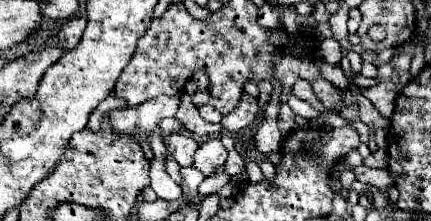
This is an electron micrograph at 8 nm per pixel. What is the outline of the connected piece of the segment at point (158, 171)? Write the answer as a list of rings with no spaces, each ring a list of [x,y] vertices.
[[[150,135],[150,147],[154,153],[154,159],[150,161],[150,187],[156,191],[156,195],[164,201],[176,201],[182,197],[180,185],[166,173],[166,145],[162,143],[160,135]]]

